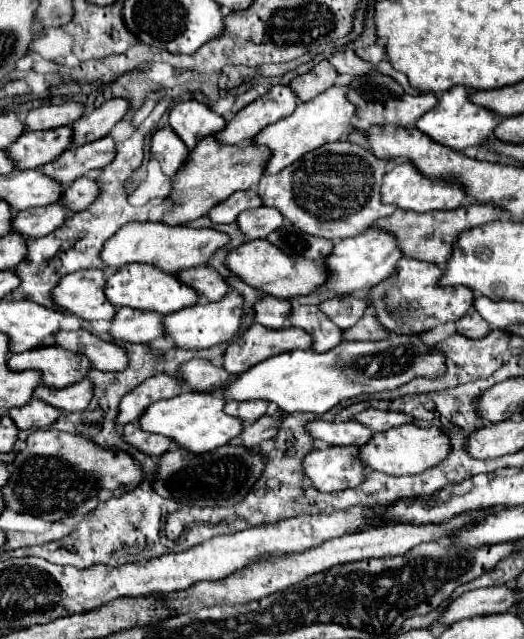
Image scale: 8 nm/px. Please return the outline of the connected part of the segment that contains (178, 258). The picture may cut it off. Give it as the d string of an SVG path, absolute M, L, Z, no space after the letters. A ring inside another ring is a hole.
M131 222L119 228L117 234L105 242L101 250L101 258L105 266L115 270L131 262L139 262L139 264L151 264L163 272L175 274L185 268L205 266L207 260L213 256L213 252L225 244L229 244L229 236L213 228L195 230L189 226L167 226L163 222Z

